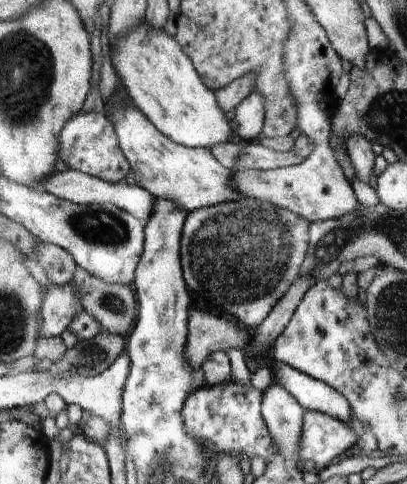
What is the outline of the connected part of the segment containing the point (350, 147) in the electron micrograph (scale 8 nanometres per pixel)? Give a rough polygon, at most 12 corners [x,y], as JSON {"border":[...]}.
{"border":[[360,134],[345,139],[357,178],[370,183],[376,156]]}

